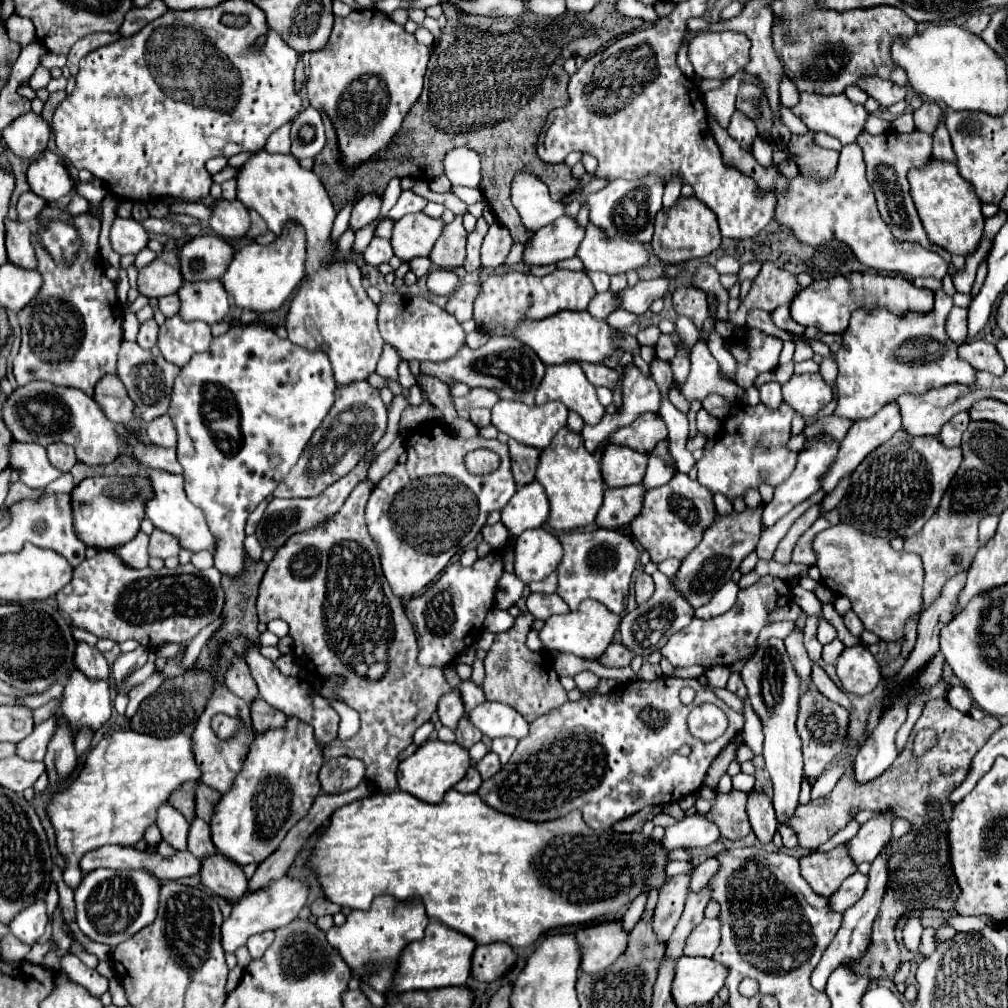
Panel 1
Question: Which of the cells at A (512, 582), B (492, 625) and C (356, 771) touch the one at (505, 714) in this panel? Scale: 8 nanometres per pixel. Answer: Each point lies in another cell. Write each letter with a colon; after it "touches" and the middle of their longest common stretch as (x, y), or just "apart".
A: apart
B: apart
C: apart

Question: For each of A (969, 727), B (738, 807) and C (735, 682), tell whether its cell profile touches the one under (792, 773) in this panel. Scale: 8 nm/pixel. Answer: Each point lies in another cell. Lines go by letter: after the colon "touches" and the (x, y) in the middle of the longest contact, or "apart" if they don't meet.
A: touches (794, 814)
B: apart
C: touches (743, 684)

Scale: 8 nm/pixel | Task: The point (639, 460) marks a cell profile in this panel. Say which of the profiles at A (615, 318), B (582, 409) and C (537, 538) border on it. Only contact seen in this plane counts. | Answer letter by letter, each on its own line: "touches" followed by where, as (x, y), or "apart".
A: apart
B: apart
C: apart

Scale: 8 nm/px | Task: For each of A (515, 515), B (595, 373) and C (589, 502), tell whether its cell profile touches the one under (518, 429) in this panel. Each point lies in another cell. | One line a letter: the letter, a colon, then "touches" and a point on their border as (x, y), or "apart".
A: apart
B: apart
C: touches (553, 437)

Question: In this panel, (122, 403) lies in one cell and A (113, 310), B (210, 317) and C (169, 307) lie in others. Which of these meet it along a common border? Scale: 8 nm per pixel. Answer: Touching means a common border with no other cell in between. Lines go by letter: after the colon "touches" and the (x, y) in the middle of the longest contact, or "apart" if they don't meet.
A: touches (99, 379)
B: apart
C: apart

